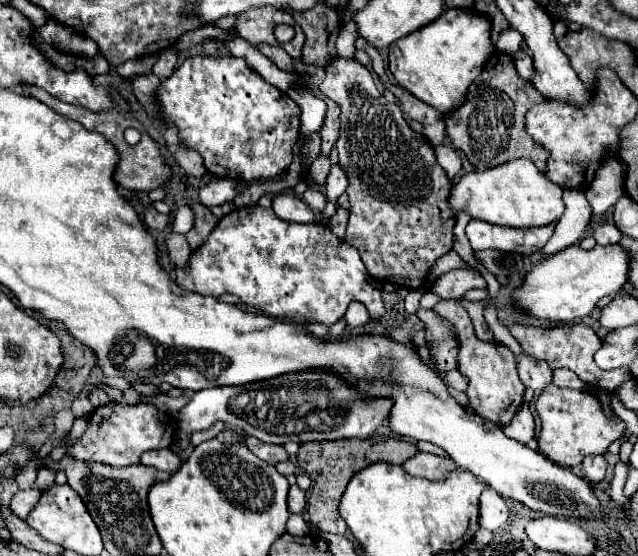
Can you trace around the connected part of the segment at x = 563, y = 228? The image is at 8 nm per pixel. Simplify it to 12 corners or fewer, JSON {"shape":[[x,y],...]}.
{"shape":[[563,191],[565,213],[547,257],[579,243],[591,219],[583,191]]}

